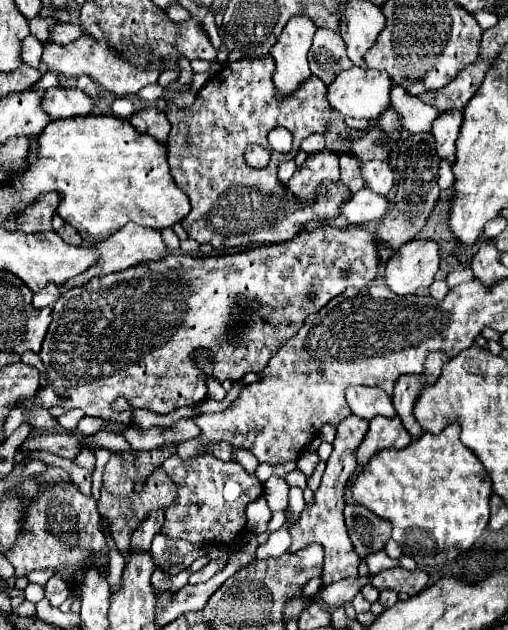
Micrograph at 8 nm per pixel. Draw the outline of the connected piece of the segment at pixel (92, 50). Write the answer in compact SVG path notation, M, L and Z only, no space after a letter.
M83 34L79 40L65 44L65 46L45 42L41 60L49 66L49 70L53 70L61 76L69 76L69 78L89 76L93 82L99 82L105 90L113 92L115 96L135 94L143 86L155 84L161 74L161 72L155 72L155 68L139 70L139 68L131 68L131 64L123 64L123 60L119 60L119 56L111 56L111 52L107 52L107 48L103 48L103 44L95 44L95 40L91 40L91 36L87 36L87 34Z

